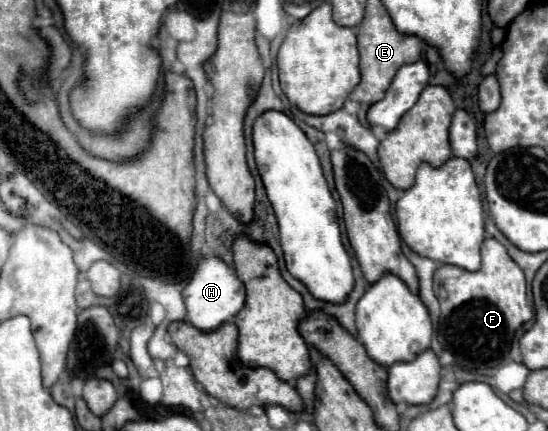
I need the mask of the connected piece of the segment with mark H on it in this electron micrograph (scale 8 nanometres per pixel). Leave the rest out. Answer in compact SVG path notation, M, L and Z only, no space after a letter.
M202 257L192 281L188 287L182 291L186 309L188 309L188 323L194 325L196 329L210 333L216 331L222 323L228 323L234 319L234 315L242 309L244 305L244 285L236 277L234 269L228 267L222 259L216 257Z

